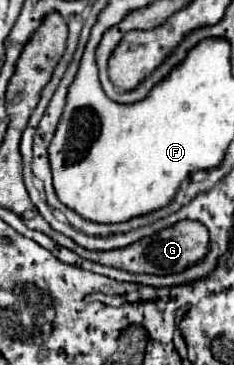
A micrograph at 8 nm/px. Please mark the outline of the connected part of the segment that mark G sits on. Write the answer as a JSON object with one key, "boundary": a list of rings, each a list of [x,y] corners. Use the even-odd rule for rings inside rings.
{"boundary":[[[38,213],[36,219],[26,221],[26,225],[30,229],[46,233],[56,243],[64,245],[70,251],[76,251],[84,259],[90,259],[90,261],[96,261],[96,263],[102,263],[102,265],[110,265],[110,267],[116,267],[116,269],[124,269],[124,271],[132,269],[132,273],[152,273],[152,275],[168,275],[168,273],[184,271],[188,265],[194,265],[196,261],[200,261],[204,257],[204,253],[208,253],[208,241],[210,241],[208,229],[180,229],[180,225],[172,225],[172,227],[166,227],[166,229],[158,231],[156,235],[150,235],[150,237],[144,237],[144,239],[132,243],[132,253],[128,253],[128,249],[124,249],[124,247],[122,249],[112,249],[112,251],[90,251],[90,249],[84,249],[84,247],[76,245],[70,237],[54,231],[44,221],[44,217],[40,213]]]}

